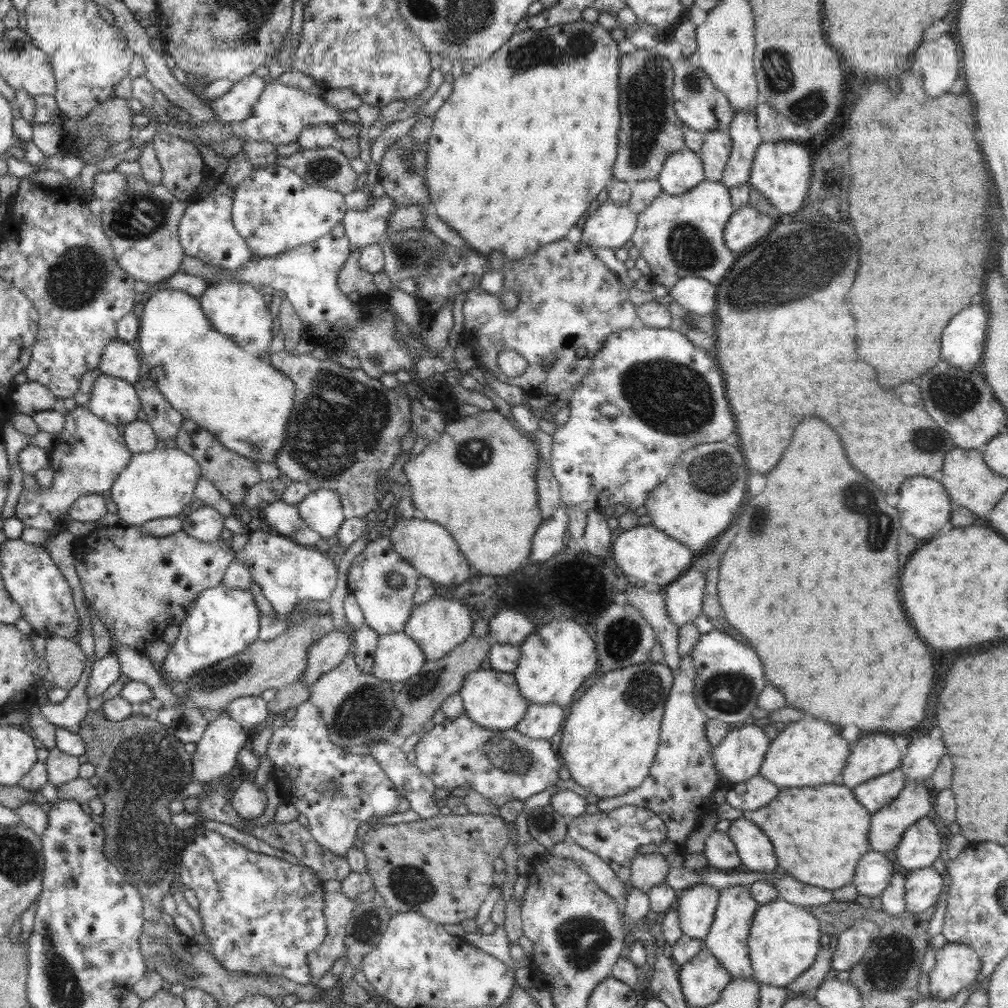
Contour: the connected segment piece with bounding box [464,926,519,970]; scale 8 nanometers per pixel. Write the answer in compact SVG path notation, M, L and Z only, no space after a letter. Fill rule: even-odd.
M499 926L499 928L496 928L495 933L492 934L478 933L478 931L466 933L464 940L472 946L499 958L512 970L518 970L518 965L510 957L509 942L504 926Z

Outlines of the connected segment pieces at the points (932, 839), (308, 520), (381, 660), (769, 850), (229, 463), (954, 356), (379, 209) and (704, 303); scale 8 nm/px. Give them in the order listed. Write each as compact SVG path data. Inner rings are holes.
M926 816L904 831L892 857L906 870L928 868L938 857L944 857L945 844L934 822Z
M320 488L315 491L310 491L302 502L296 504L306 526L315 530L321 538L330 538L336 536L340 525L345 521L343 506L339 494L334 490Z
M403 631L379 635L371 674L386 682L406 682L426 662L422 649Z
M741 817L731 821L726 833L737 848L741 863L749 871L771 873L775 868L779 868L774 847L768 835L764 834L764 831L751 820Z
M192 419L182 421L175 441L180 450L196 459L201 468L201 476L212 482L221 495L233 505L240 505L247 490L261 481L255 461L228 450L211 432L198 426Z
M983 303L969 305L952 317L942 332L942 358L950 366L979 365L987 335L988 313Z
M389 194L382 198L372 196L370 201L366 210L348 209L341 220L352 252L379 243L389 230L389 218L396 210L396 201Z
M704 278L678 279L678 282L669 289L669 294L674 302L687 312L702 316L708 312L714 313L716 310L716 286Z

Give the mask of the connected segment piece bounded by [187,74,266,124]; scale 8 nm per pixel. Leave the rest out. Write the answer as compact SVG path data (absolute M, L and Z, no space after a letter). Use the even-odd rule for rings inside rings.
M250 74L250 75L248 75L248 76L245 76L245 77L244 77L244 78L242 78L242 79L240 79L240 82L235 82L235 83L234 83L234 85L233 85L233 86L232 86L232 87L231 87L231 88L230 88L230 90L229 90L229 92L226 92L226 93L225 93L225 94L223 94L223 95L222 95L222 96L220 96L220 97L219 97L219 98L217 98L217 99L214 99L214 100L211 100L211 99L207 99L207 98L204 98L204 97L203 97L203 96L202 96L202 95L198 95L198 94L197 94L197 93L195 93L195 92L197 92L197 90L196 90L196 89L195 89L195 86L198 86L198 87L199 87L199 85L200 85L200 87L201 87L201 85L202 85L202 84L201 84L201 83L200 83L200 82L197 82L197 81L196 81L196 80L195 80L195 79L191 79L191 80L190 80L190 82L189 82L189 84L193 84L193 85L194 85L194 86L193 86L193 87L192 87L192 88L190 88L190 87L187 87L187 88L188 88L188 89L189 89L189 90L190 90L190 91L191 91L191 92L192 92L192 93L194 93L194 95L196 95L196 96L198 96L198 97L202 97L202 99L206 99L206 101L207 101L207 104L209 104L209 106L211 106L211 108L212 108L212 109L214 109L214 113L216 113L216 119L218 119L218 121L214 121L214 122L216 122L216 124L220 124L220 123L222 123L222 124L224 124L224 123L230 123L230 122L239 122L239 121L244 121L244 120L246 120L246 119L248 119L248 116L250 116L250 114L251 114L251 111L252 111L252 110L253 110L253 106L254 106L254 105L255 105L255 102L256 102L256 101L257 101L257 100L258 100L258 99L259 99L259 98L260 98L260 95L261 95L261 94L262 94L262 91L263 91L263 90L264 90L264 87L265 87L265 84L266 84L266 82L265 82L265 81L264 81L264 78L262 78L262 77L258 77L258 76L257 76L257 75L254 75L254 74Z

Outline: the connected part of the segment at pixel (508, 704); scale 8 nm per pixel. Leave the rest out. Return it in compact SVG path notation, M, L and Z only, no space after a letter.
M480 669L468 674L459 693L463 700L465 713L484 729L515 729L529 705L518 690L514 674L493 669Z

